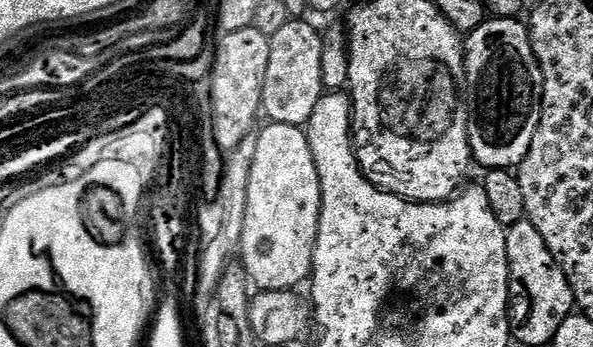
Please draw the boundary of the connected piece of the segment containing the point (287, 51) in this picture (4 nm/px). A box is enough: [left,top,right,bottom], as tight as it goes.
[262,20,324,128]

